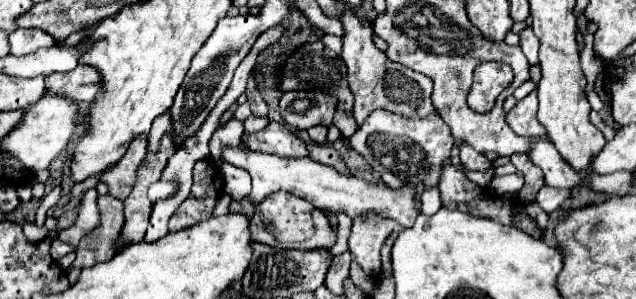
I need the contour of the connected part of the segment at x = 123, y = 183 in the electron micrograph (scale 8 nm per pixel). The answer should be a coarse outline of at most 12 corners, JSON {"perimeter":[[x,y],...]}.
{"perimeter":[[146,137],[134,139],[120,163],[100,175],[108,195],[124,201],[146,157]]}

